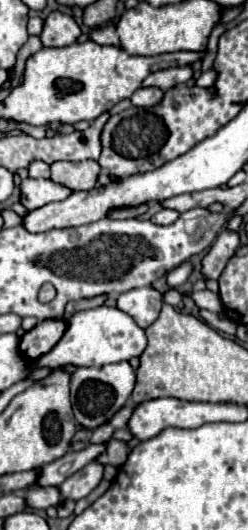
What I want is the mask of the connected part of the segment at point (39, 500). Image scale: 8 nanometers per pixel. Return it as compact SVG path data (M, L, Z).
M35 486L27 492L27 506L29 508L49 508L49 506L59 506L61 504L61 492L55 486L43 488L43 486Z

